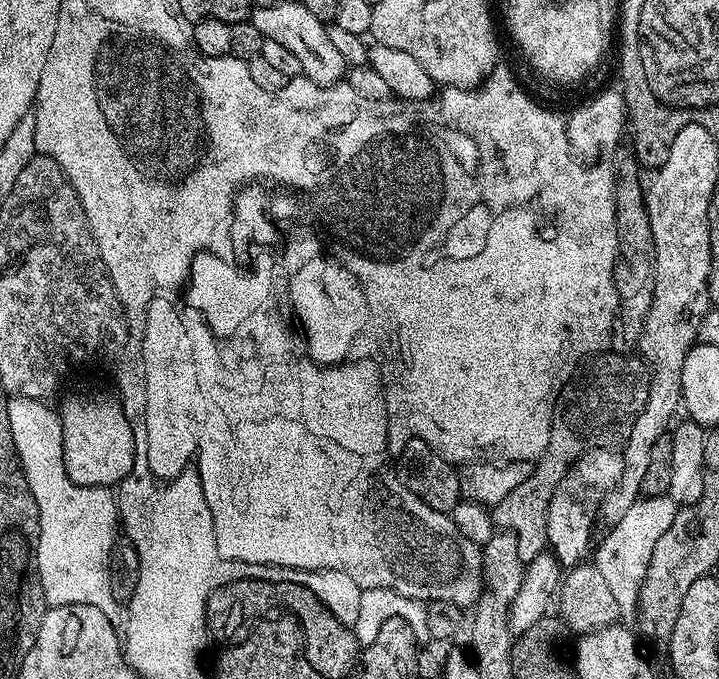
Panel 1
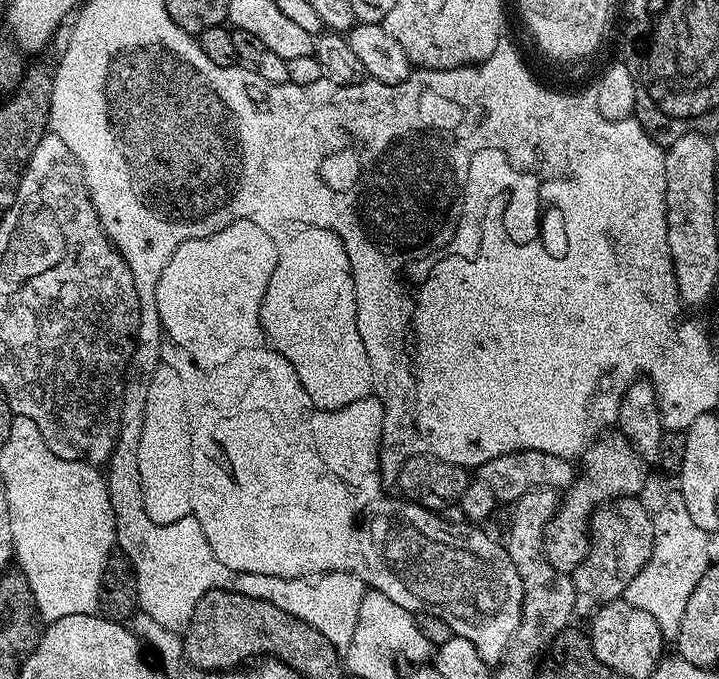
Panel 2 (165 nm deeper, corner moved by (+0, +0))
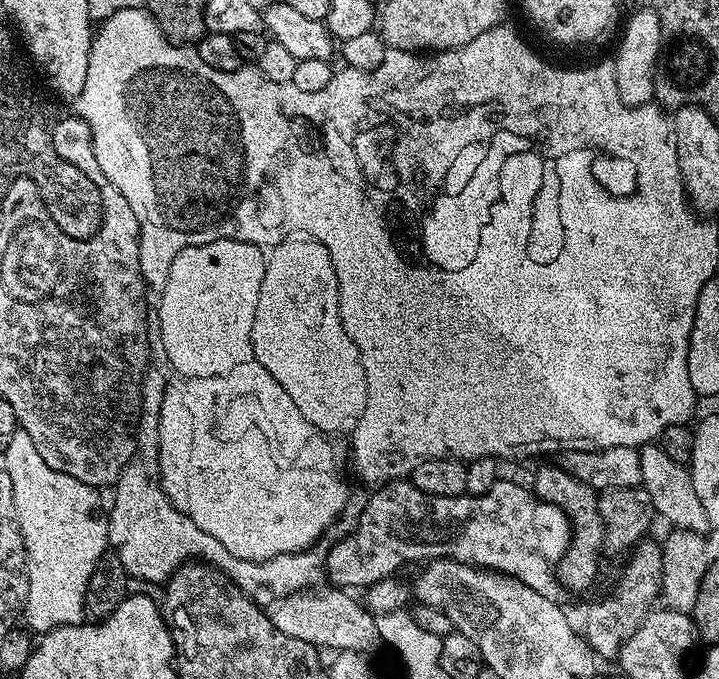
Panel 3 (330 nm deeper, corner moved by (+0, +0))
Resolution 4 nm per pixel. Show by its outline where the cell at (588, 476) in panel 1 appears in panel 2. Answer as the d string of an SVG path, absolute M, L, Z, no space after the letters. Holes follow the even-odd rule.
M622 496L593 512L588 557L571 573L577 597L585 596L596 606L621 599L634 576L646 566L654 542L654 526L653 513L644 509L642 501L634 496Z

